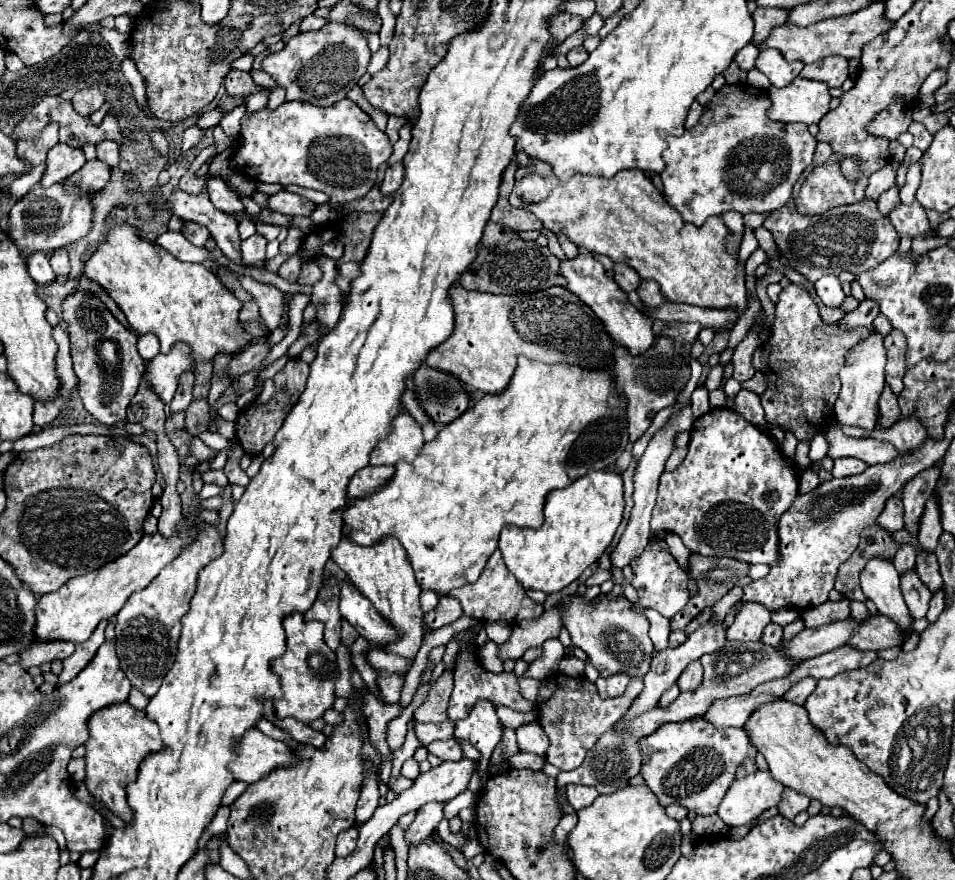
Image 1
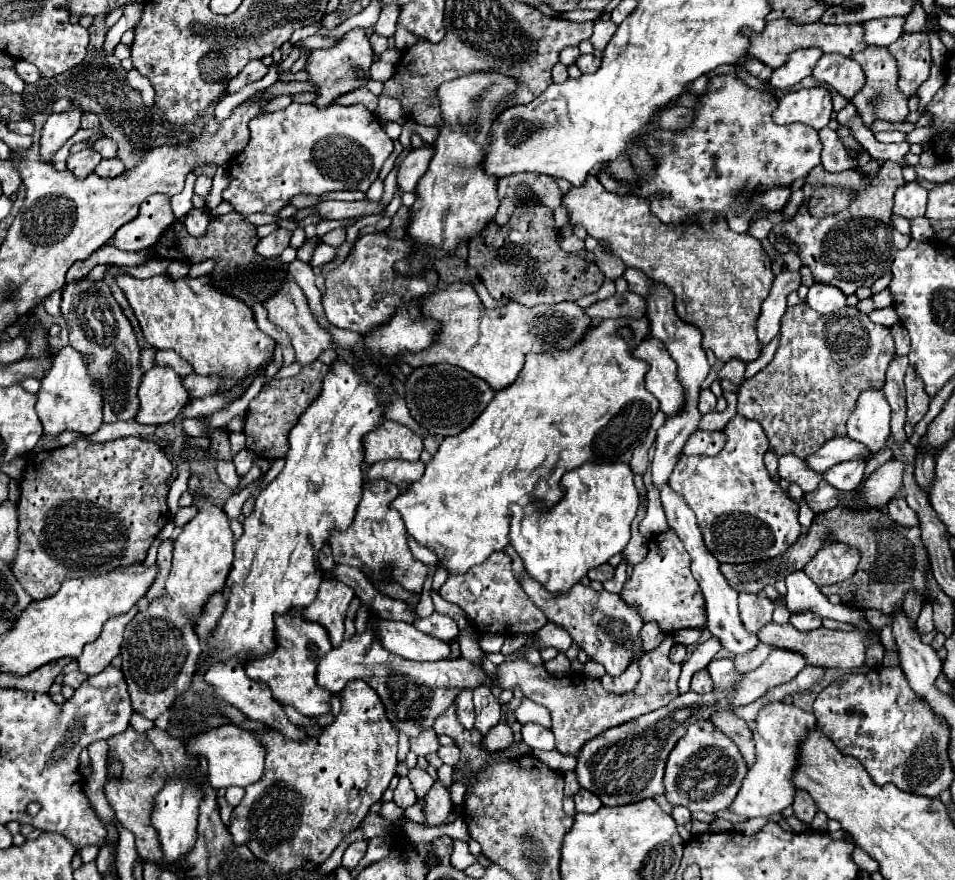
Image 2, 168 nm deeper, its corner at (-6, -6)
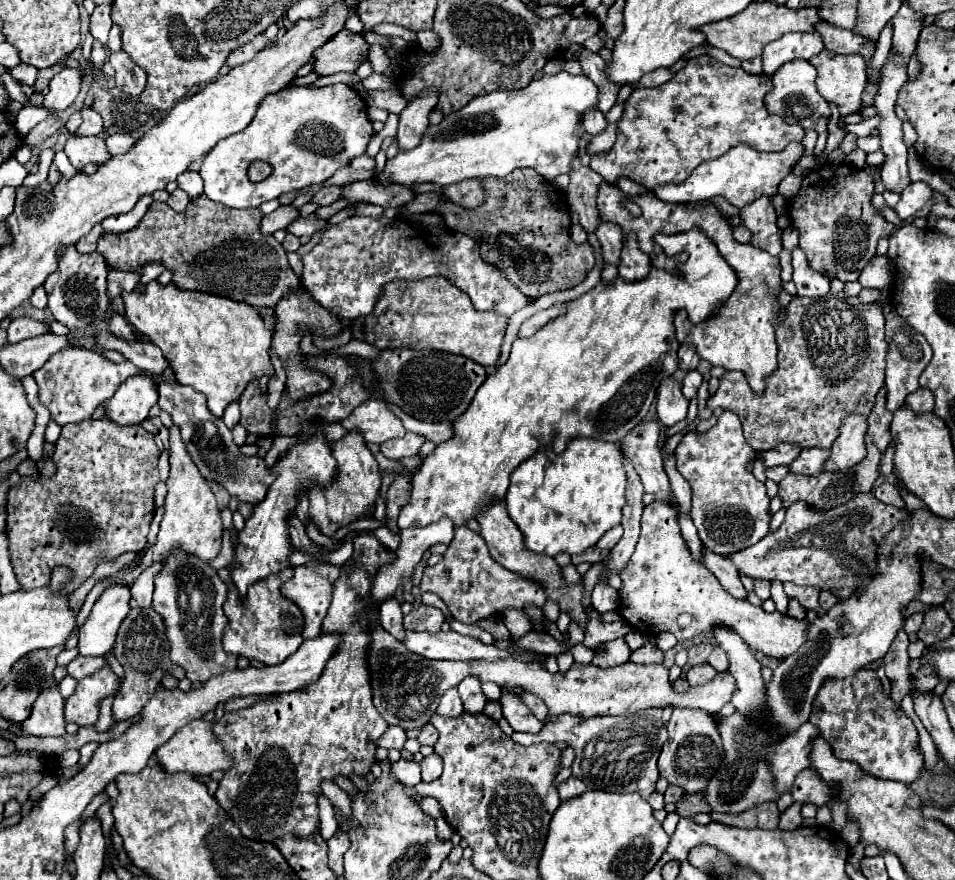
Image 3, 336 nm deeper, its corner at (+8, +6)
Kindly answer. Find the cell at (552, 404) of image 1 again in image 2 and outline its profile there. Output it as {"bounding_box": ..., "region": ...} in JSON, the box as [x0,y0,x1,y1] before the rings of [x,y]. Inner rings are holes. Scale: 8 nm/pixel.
{"bounding_box":[392,317,658,575],"region":[[[646,317],[644,319],[604,319],[600,325],[596,325],[596,327],[592,327],[588,331],[586,339],[580,345],[574,345],[570,351],[564,351],[564,353],[540,353],[540,355],[530,353],[530,355],[526,355],[526,363],[524,363],[524,369],[520,371],[518,379],[510,387],[506,387],[502,391],[496,391],[496,395],[490,401],[490,405],[482,411],[482,415],[474,421],[474,425],[470,425],[470,429],[464,429],[462,433],[458,433],[454,437],[442,439],[438,451],[426,463],[422,479],[412,483],[406,491],[402,491],[392,501],[392,507],[402,515],[402,521],[406,525],[408,535],[412,535],[422,547],[428,547],[432,553],[436,553],[436,557],[440,561],[440,567],[446,569],[448,575],[468,573],[474,565],[484,563],[492,553],[504,551],[504,547],[508,545],[508,527],[510,527],[510,509],[508,509],[508,505],[510,503],[518,503],[518,505],[532,505],[532,503],[536,503],[540,511],[548,511],[564,495],[562,485],[560,485],[560,479],[564,477],[564,473],[568,473],[568,471],[572,471],[572,469],[576,469],[576,467],[580,467],[584,463],[592,463],[592,461],[596,461],[596,463],[616,463],[616,461],[618,463],[628,463],[632,459],[632,451],[646,437],[650,421],[652,421],[652,417],[658,411],[658,399],[652,393],[648,393],[646,387],[644,387],[644,375],[648,371],[648,365],[644,361],[640,361],[640,359],[634,359],[630,355],[628,343],[624,343],[624,339],[616,335],[616,329],[622,327],[622,325],[632,327],[636,339],[646,337],[650,333],[650,325],[648,325]]]}

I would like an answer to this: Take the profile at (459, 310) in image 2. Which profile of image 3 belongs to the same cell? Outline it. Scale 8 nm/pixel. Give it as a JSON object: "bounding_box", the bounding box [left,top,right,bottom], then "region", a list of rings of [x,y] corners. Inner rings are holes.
{"bounding_box":[352,277,508,367],"region":[[[428,277],[420,281],[394,281],[384,287],[368,317],[352,321],[352,339],[366,341],[378,349],[438,349],[464,355],[484,367],[494,367],[500,357],[502,337],[508,319],[498,313],[480,313],[472,307],[470,297],[448,285],[444,277]]]}

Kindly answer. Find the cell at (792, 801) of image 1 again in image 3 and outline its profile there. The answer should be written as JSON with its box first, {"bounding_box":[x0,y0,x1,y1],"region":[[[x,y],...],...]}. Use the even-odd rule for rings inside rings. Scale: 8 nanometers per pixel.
{"bounding_box":[792,769,832,807],"region":[[[806,769],[796,777],[792,785],[792,797],[798,803],[814,803],[818,807],[832,801],[832,793],[828,793],[828,785],[820,781],[814,769]]]}

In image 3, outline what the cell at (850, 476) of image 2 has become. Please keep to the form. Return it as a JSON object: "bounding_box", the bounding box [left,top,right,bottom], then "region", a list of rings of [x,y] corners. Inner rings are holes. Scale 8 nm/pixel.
{"bounding_box":[788,449,830,475],"region":[[[802,449],[800,455],[788,465],[792,473],[802,473],[802,475],[816,475],[822,471],[824,461],[828,459],[830,451],[828,449]]]}

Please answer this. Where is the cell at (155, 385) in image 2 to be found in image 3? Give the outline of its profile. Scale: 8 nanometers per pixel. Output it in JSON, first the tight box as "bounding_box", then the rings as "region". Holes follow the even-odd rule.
{"bounding_box":[102,377,158,425],"region":[[[130,377],[102,403],[106,417],[116,425],[140,425],[158,401],[158,389],[148,377]]]}

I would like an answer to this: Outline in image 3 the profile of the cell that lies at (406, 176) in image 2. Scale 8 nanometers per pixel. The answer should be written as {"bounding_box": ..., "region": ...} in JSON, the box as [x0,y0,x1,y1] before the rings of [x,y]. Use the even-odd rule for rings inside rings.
{"bounding_box":[398,89,436,149],"region":[[[428,89],[428,93],[420,93],[420,97],[414,97],[412,103],[404,107],[400,113],[398,123],[398,149],[414,149],[420,143],[420,137],[424,129],[428,127],[428,115],[436,107],[436,93]]]}

